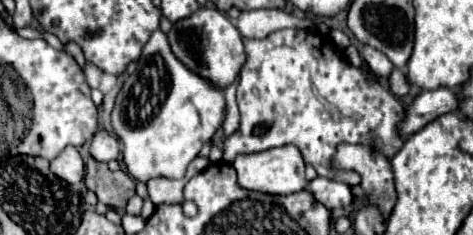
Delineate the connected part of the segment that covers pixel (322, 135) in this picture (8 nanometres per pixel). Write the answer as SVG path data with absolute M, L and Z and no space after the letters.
M282 29L274 31L264 39L244 39L246 63L240 71L240 83L236 91L240 107L240 129L224 141L224 161L232 163L240 153L260 153L272 147L296 145L308 165L316 169L320 177L334 179L348 185L360 185L360 175L354 171L334 171L330 159L338 143L362 143L378 149L388 161L400 151L404 137L398 125L404 121L406 113L400 101L384 89L374 75L362 67L354 67L344 53L336 49L330 37L316 31L302 29Z

